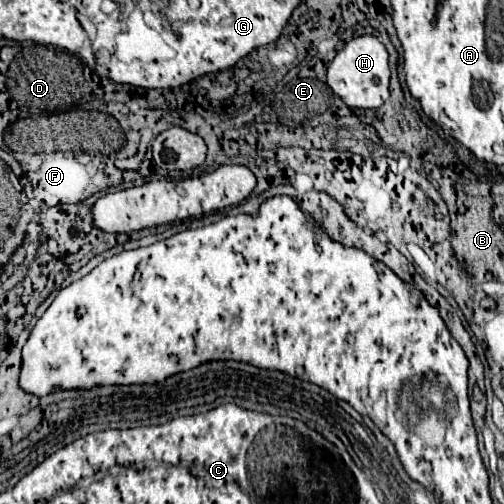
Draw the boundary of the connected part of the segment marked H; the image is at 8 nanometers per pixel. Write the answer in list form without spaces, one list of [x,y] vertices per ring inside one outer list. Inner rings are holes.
[[[359,35],[351,39],[331,61],[327,69],[327,85],[349,105],[361,109],[377,109],[381,107],[391,91],[389,91],[389,53],[383,41],[377,35]]]

